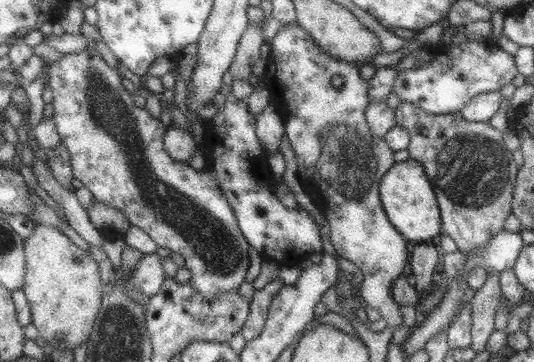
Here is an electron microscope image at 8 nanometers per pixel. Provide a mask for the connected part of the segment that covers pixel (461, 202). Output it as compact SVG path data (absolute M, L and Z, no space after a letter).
M400 102L394 111L395 124L405 128L409 134L406 148L409 158L423 165L425 175L433 184L440 213L441 232L456 243L460 252L476 256L488 240L503 229L504 221L511 213L512 190L517 170L512 152L506 150L504 146L501 132L494 129L488 121L464 120L459 112L430 114L408 102Z

